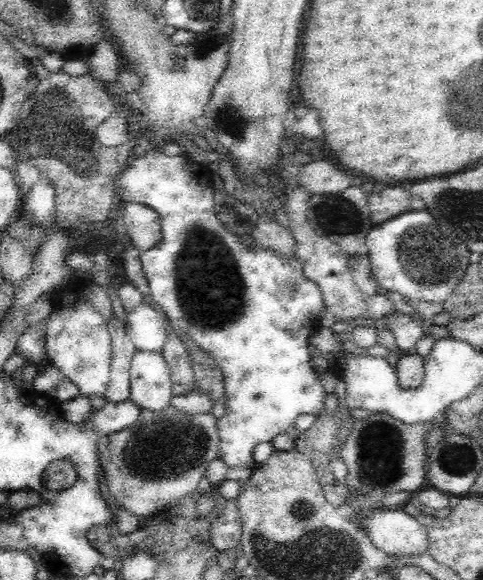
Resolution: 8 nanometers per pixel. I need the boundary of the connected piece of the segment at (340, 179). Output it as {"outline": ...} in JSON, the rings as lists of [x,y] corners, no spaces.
{"outline":[[[329,160],[309,162],[299,170],[299,185],[311,195],[330,195],[343,192],[351,186],[353,176],[339,170]]]}

